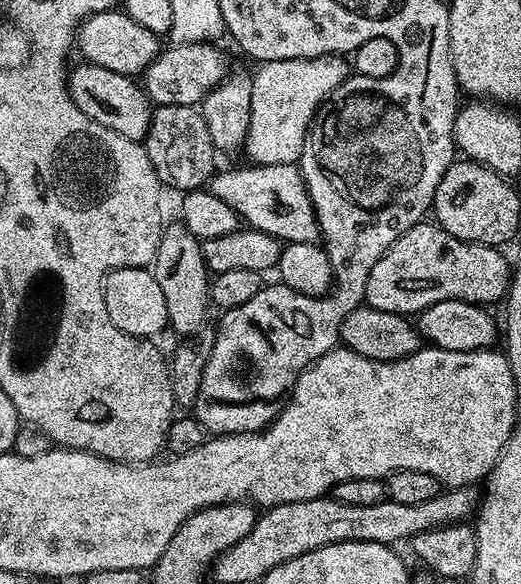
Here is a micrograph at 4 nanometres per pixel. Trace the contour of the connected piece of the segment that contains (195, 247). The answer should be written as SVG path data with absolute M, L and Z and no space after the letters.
M182 222L164 226L163 236L157 245L153 272L168 309L170 330L175 330L179 337L190 337L202 330L209 308L209 272L203 260L203 248L200 240L189 233Z

